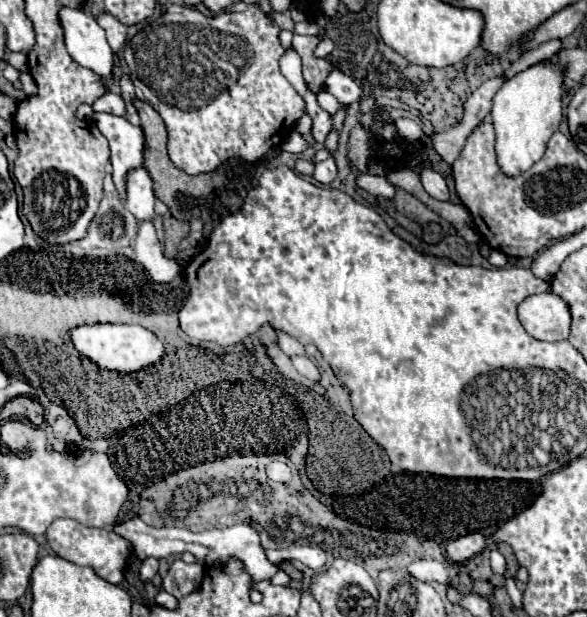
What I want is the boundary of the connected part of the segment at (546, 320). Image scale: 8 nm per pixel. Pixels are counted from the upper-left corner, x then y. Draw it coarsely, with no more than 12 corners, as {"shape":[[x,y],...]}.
{"shape":[[549,291],[517,307],[525,331],[539,341],[569,335],[567,303]]}

